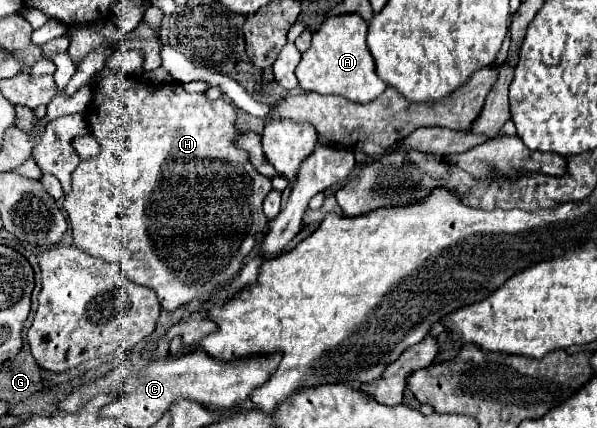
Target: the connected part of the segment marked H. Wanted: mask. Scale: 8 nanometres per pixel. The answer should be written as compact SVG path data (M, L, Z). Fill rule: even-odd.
M101 69L97 73L97 77L99 77L99 81L93 87L93 99L87 105L87 111L83 115L85 115L87 127L89 127L91 135L97 139L101 151L95 157L79 163L79 167L73 173L73 189L65 195L65 201L63 201L67 221L71 223L73 245L77 249L83 249L89 255L101 257L103 261L117 263L129 281L153 289L165 311L175 311L177 307L187 305L189 301L193 301L195 297L199 297L203 293L209 293L215 285L219 285L221 281L231 277L241 267L241 261L255 249L255 245L263 237L263 231L267 225L267 219L263 215L263 199L273 189L271 179L263 177L253 167L247 151L239 151L235 147L235 135L239 135L239 129L235 127L237 111L225 99L209 101L205 97L205 93L187 93L183 89L183 85L175 83L175 81L151 87L147 83L147 79L143 79L141 75L125 75L119 71L109 71L109 69Z

